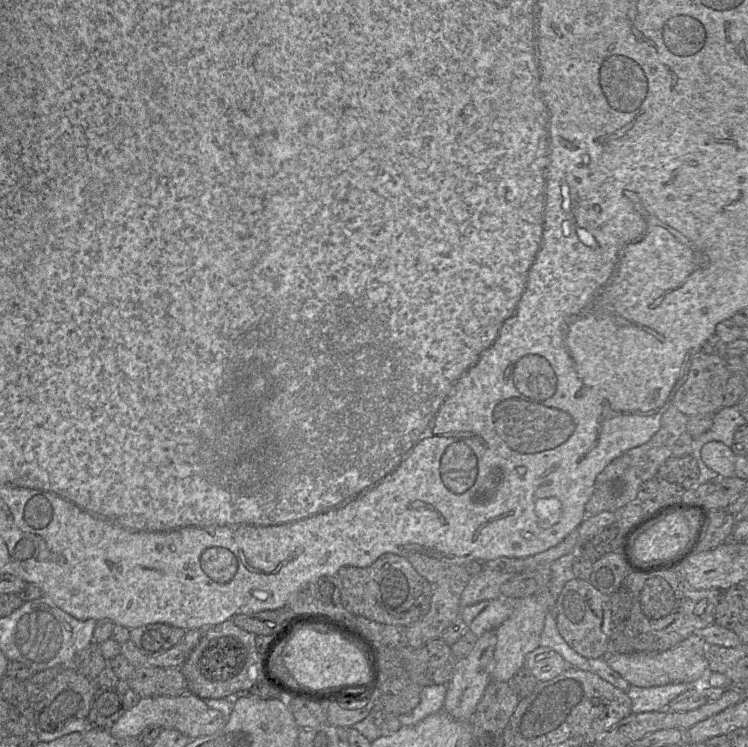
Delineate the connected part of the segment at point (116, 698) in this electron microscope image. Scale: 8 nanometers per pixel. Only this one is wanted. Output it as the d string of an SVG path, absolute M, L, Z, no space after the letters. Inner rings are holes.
M98 686L86 718L87 728L109 731L124 712L124 694L116 687Z

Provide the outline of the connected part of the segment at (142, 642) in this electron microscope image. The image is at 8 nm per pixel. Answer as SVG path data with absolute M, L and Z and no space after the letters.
M152 623L130 629L130 640L148 658L155 657L179 643L185 636L182 628L163 623Z

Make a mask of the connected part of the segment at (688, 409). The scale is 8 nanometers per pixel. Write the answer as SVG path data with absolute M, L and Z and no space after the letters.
M696 353L683 385L676 392L672 405L687 417L715 414L722 407L726 384L732 375L725 366L725 358L716 354Z

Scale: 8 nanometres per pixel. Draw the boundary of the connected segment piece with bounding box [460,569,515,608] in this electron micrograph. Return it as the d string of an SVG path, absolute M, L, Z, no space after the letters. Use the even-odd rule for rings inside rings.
M484 569L470 580L460 597L461 608L480 601L492 601L500 597L500 587L515 573Z

